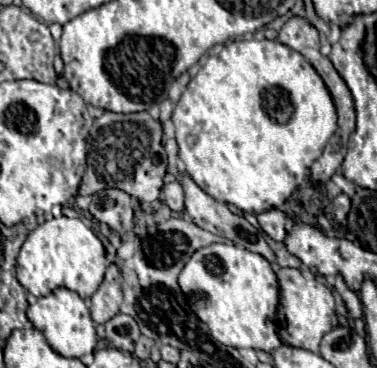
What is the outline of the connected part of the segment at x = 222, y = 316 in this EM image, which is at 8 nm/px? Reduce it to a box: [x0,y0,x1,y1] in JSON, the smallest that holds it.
[178,244,282,352]

